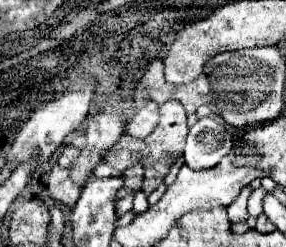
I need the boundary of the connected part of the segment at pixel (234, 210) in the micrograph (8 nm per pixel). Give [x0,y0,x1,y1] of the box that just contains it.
[226,187,252,223]

